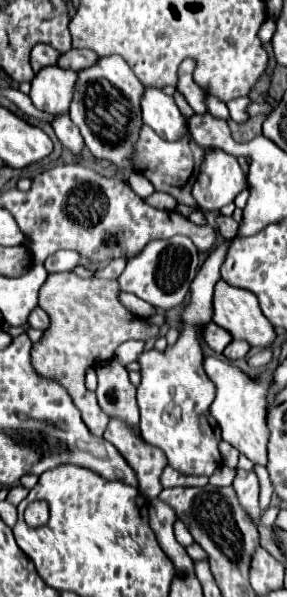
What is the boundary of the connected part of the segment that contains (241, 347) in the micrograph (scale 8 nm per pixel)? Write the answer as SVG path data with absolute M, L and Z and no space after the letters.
M232 340L226 348L224 348L224 356L228 358L228 360L240 360L240 358L244 358L246 354L248 354L248 350L250 350L250 344L248 342L244 342L244 340Z

